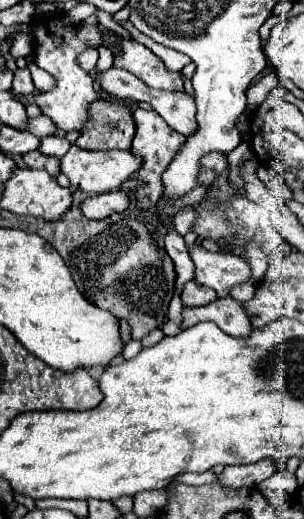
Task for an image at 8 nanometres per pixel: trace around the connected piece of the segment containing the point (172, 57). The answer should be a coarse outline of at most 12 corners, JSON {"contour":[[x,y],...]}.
{"contour":[[124,21],[128,33],[138,43],[146,45],[152,53],[164,59],[168,69],[182,71],[190,63],[186,55],[158,45],[150,37]]}

